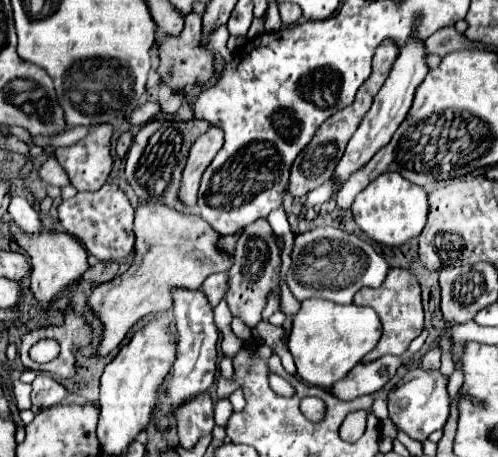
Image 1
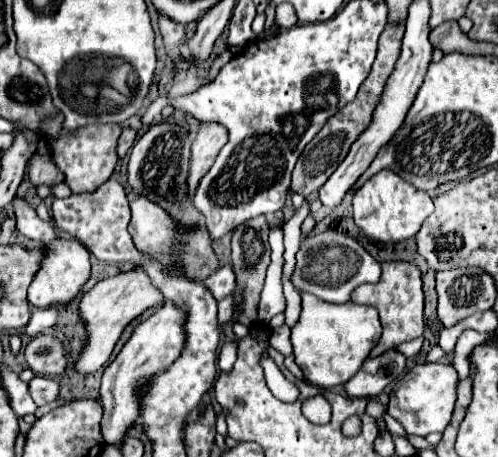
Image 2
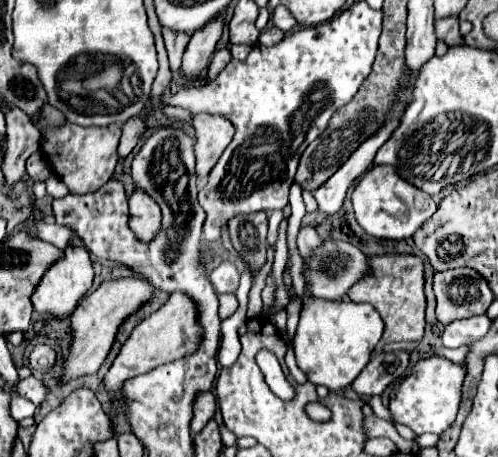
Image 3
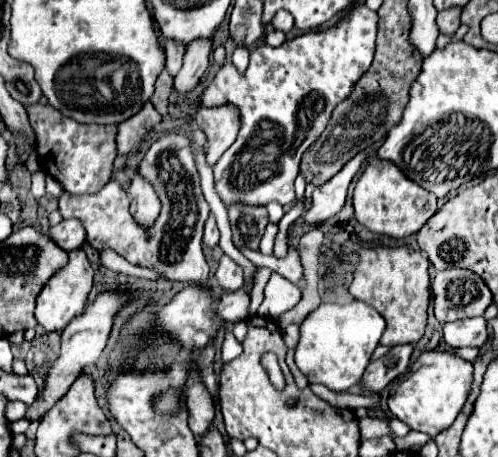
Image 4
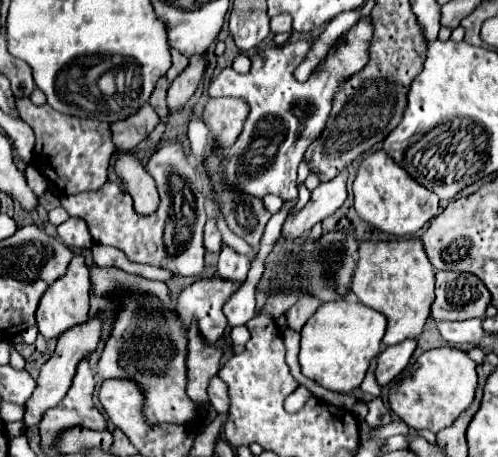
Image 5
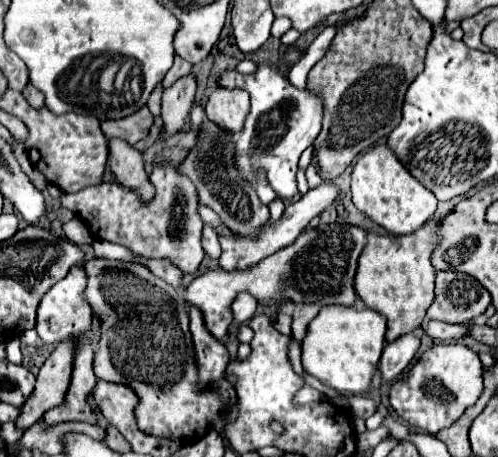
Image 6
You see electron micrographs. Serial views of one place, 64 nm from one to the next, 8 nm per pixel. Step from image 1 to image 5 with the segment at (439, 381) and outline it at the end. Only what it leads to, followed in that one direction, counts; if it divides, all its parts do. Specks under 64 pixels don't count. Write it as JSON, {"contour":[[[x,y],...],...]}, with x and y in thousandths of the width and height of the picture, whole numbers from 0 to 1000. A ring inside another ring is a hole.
{"contour":[[[888,757],[855,766],[807,827],[795,858],[783,862],[783,897],[831,941],[884,945],[908,932],[908,923],[932,902],[952,875],[952,853],[960,840],[956,792],[936,779],[932,766],[912,757]]]}

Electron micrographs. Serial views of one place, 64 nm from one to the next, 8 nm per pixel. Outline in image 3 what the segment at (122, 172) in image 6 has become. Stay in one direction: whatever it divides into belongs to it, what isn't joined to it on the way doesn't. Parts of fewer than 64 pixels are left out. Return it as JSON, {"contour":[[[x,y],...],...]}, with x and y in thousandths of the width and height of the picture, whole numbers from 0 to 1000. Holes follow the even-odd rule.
{"contour":[[[273,416],[261,429],[261,499],[281,530],[301,534],[325,499],[325,464],[317,446],[293,425]]]}

